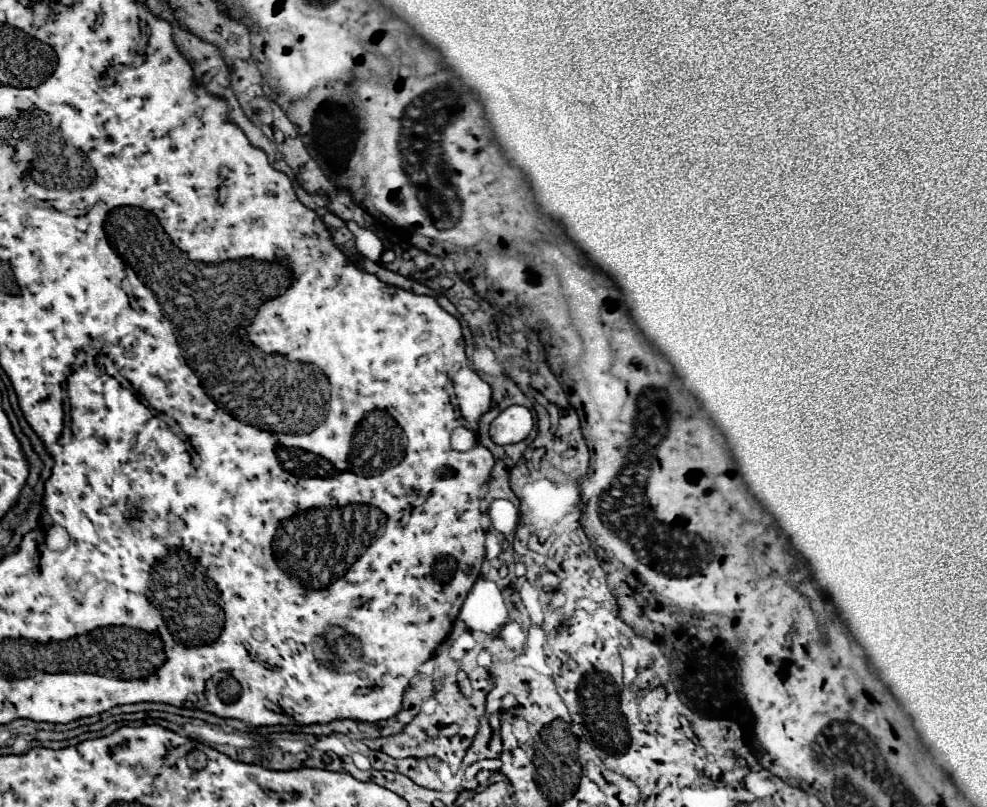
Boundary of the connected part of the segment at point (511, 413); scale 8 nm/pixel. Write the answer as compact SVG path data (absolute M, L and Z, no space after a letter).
M523 406L505 408L489 426L489 436L495 444L517 444L529 436L533 428L533 416Z

